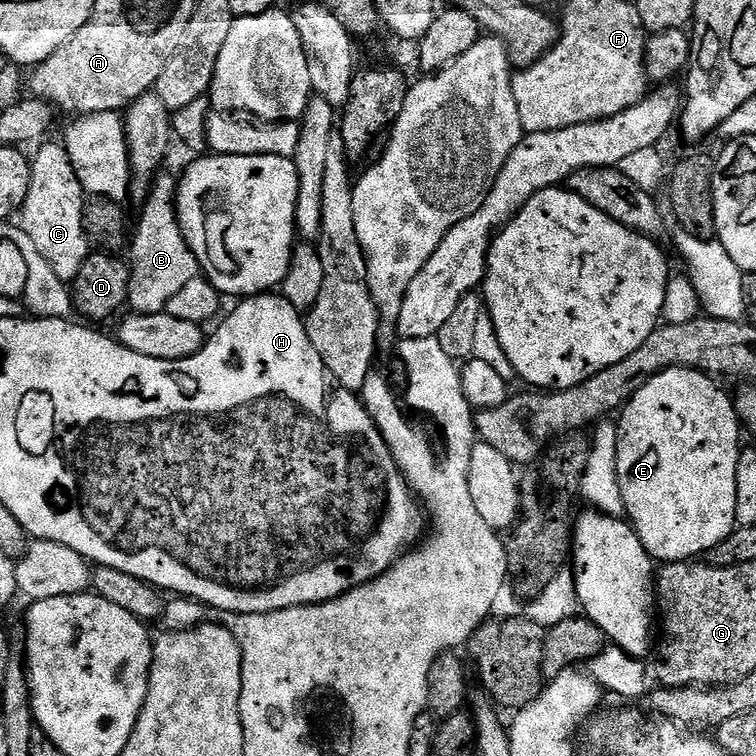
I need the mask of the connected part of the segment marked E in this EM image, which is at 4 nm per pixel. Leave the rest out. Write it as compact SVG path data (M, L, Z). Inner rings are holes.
M671 368L646 382L642 390L630 398L619 413L618 431L620 441L618 442L618 486L622 486L622 502L626 519L632 529L638 534L642 546L648 551L649 556L656 562L667 562L678 564L681 562L692 562L703 557L711 548L718 546L737 527L736 515L734 514L734 498L736 497L736 479L738 478L738 458L742 451L740 444L740 432L742 433L742 421L736 415L736 405L731 395L727 396L719 388L713 377L696 371L694 368Z

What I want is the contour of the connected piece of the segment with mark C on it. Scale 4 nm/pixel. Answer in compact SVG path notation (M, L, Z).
M41 143L40 153L36 157L33 155L30 160L32 177L22 209L22 230L27 234L28 242L35 245L54 273L58 274L58 278L71 282L78 270L82 270L82 262L86 262L90 255L90 245L82 230L82 210L86 193L78 182L78 174L74 174L70 154L64 149L63 143L48 143Z

